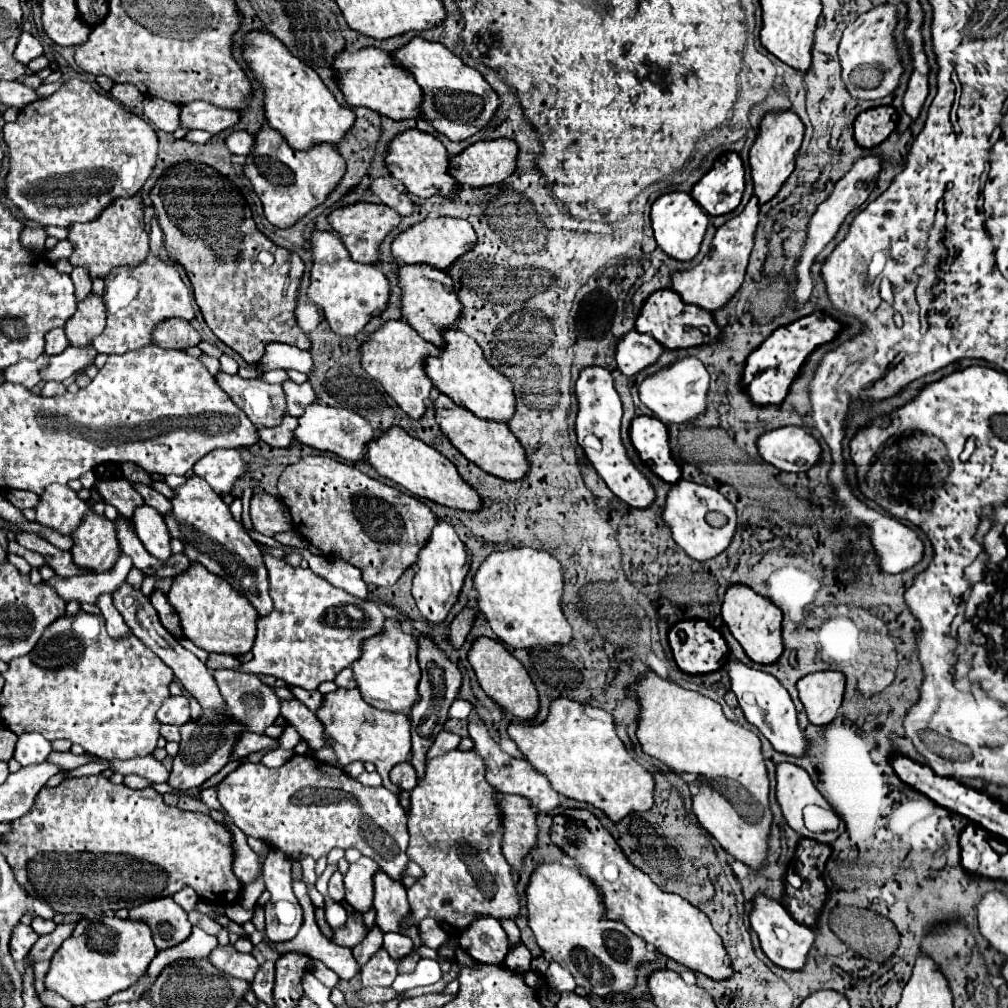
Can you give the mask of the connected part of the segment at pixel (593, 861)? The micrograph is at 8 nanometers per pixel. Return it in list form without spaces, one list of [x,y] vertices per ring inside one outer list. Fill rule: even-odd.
[[[565,809],[553,819],[551,839],[559,849],[575,859],[579,869],[597,885],[609,919],[625,923],[637,937],[645,939],[659,953],[675,959],[691,971],[699,971],[717,981],[731,975],[731,967],[725,963],[727,951],[721,943],[721,937],[711,927],[709,917],[683,897],[661,891],[647,873],[643,873],[639,867],[633,867],[617,839],[601,825],[599,817],[587,809]],[[561,817],[581,821],[585,825],[583,831],[571,825],[563,825]],[[575,833],[581,833],[581,839],[573,839]]]

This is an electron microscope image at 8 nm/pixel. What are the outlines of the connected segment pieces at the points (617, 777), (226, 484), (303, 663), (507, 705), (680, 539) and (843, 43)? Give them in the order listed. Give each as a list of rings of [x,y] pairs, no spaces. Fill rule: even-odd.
[[[553,699],[549,715],[539,725],[509,725],[509,737],[517,743],[523,757],[545,775],[551,787],[565,797],[585,801],[605,811],[613,821],[629,813],[653,807],[653,777],[641,767],[615,735],[613,717],[597,707],[571,699]]]
[[[215,449],[193,467],[193,473],[205,479],[217,493],[229,493],[233,481],[245,471],[245,461],[239,457],[237,449]]]
[[[263,555],[263,559],[269,571],[269,591],[275,607],[259,619],[253,659],[243,663],[241,671],[273,675],[301,689],[317,689],[319,683],[333,681],[341,669],[359,659],[361,641],[381,633],[385,613],[381,613],[377,603],[329,585],[311,569],[285,565],[271,555]]]
[[[479,637],[473,641],[469,649],[469,663],[477,675],[477,681],[481,689],[497,703],[503,711],[519,717],[519,719],[533,719],[539,707],[537,689],[533,687],[533,681],[529,679],[525,667],[505,649],[503,643],[493,641],[489,637]]]
[[[679,481],[675,485],[671,485],[667,499],[665,499],[665,507],[663,507],[663,521],[667,525],[667,529],[671,531],[673,541],[695,561],[707,561],[715,555],[719,555],[721,551],[727,549],[733,533],[735,533],[735,507],[715,489],[709,489],[705,485],[697,485],[691,481]],[[711,511],[719,511],[727,517],[727,523],[723,527],[711,527],[705,521],[705,515]]]
[[[881,5],[875,7],[863,15],[859,15],[853,23],[849,23],[841,35],[839,47],[837,47],[837,55],[841,61],[841,81],[845,83],[845,87],[849,87],[849,71],[853,71],[853,67],[857,65],[877,65],[883,71],[883,79],[881,83],[873,89],[873,91],[849,91],[851,97],[855,99],[881,99],[885,95],[889,95],[897,85],[899,85],[899,75],[903,73],[899,55],[895,51],[893,45],[893,27],[895,27],[895,7],[893,5]]]

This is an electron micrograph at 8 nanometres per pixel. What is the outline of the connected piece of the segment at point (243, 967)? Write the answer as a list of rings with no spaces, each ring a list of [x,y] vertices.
[[[219,945],[217,949],[213,949],[209,953],[207,959],[219,973],[233,975],[247,983],[253,981],[257,969],[259,969],[259,963],[255,961],[255,957],[251,953],[239,953],[233,945],[225,945],[225,947]]]

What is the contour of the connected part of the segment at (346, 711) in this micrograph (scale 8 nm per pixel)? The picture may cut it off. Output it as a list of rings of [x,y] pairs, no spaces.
[[[357,687],[355,689],[337,689],[333,693],[323,695],[323,705],[315,711],[317,719],[323,723],[323,733],[331,741],[329,747],[337,753],[339,765],[345,767],[353,761],[371,761],[379,775],[383,777],[383,785],[391,789],[396,795],[400,789],[389,783],[389,771],[393,765],[407,761],[411,753],[411,723],[409,717],[403,713],[381,711],[363,701]]]

